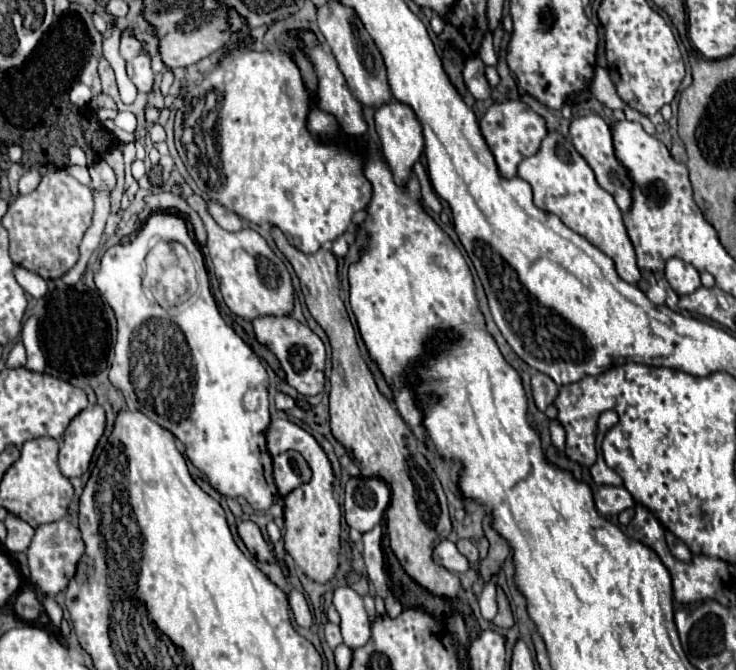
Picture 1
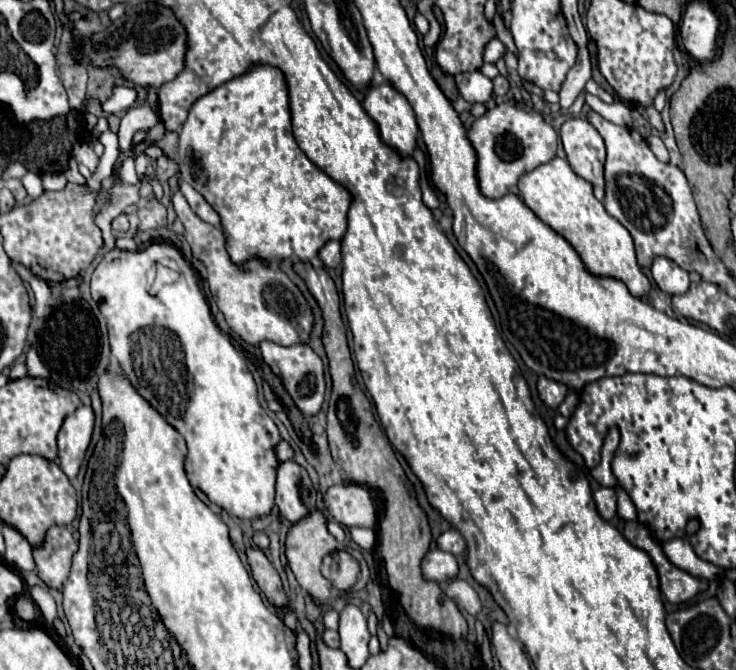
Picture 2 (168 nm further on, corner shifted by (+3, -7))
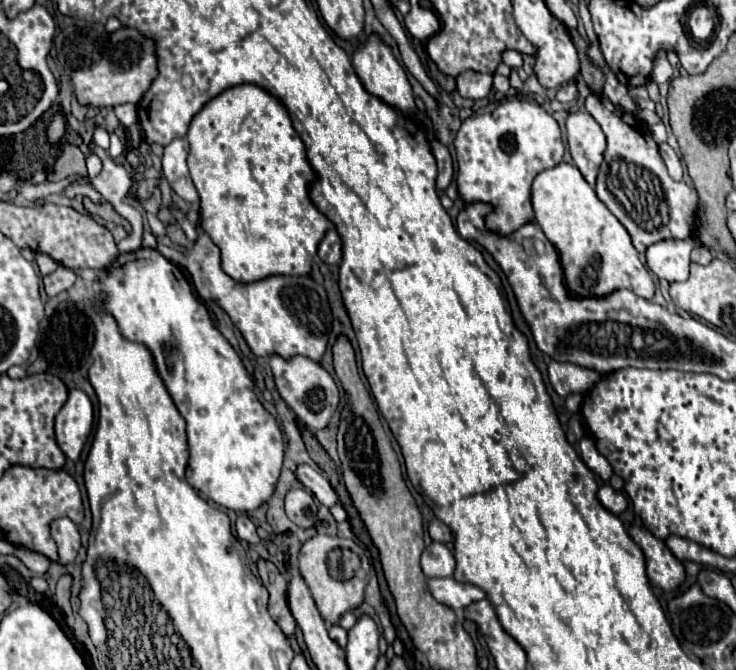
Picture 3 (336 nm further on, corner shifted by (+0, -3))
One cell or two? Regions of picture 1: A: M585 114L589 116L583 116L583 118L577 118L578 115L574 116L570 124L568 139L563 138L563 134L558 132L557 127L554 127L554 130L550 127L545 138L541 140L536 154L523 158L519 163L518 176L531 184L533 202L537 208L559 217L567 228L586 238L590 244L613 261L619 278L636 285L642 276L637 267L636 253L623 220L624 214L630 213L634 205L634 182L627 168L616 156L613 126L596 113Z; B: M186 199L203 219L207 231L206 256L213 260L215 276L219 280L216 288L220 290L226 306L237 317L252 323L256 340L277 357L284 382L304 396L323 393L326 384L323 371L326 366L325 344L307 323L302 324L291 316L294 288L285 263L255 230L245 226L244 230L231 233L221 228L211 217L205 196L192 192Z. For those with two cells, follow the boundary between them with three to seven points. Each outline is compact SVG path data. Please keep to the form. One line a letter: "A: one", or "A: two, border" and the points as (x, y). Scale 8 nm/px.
A: two, border (569, 138), (572, 146), (594, 174), (595, 180), (624, 213)
B: two, border (290, 315), (258, 315), (252, 322)

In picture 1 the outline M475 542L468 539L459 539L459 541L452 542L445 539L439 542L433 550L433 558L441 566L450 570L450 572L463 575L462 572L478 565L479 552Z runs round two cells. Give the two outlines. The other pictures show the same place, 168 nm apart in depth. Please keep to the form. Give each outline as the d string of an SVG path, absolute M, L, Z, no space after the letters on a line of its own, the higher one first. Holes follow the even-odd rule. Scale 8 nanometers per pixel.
M448 539L439 542L439 545L435 546L433 558L450 572L458 573L459 575L463 575L462 572L467 572L469 569L472 570L467 558L457 549L456 543Z
M459 539L456 542L457 549L467 560L469 561L471 567L478 565L479 561L479 552L477 551L478 548L475 545L475 542L468 539Z

